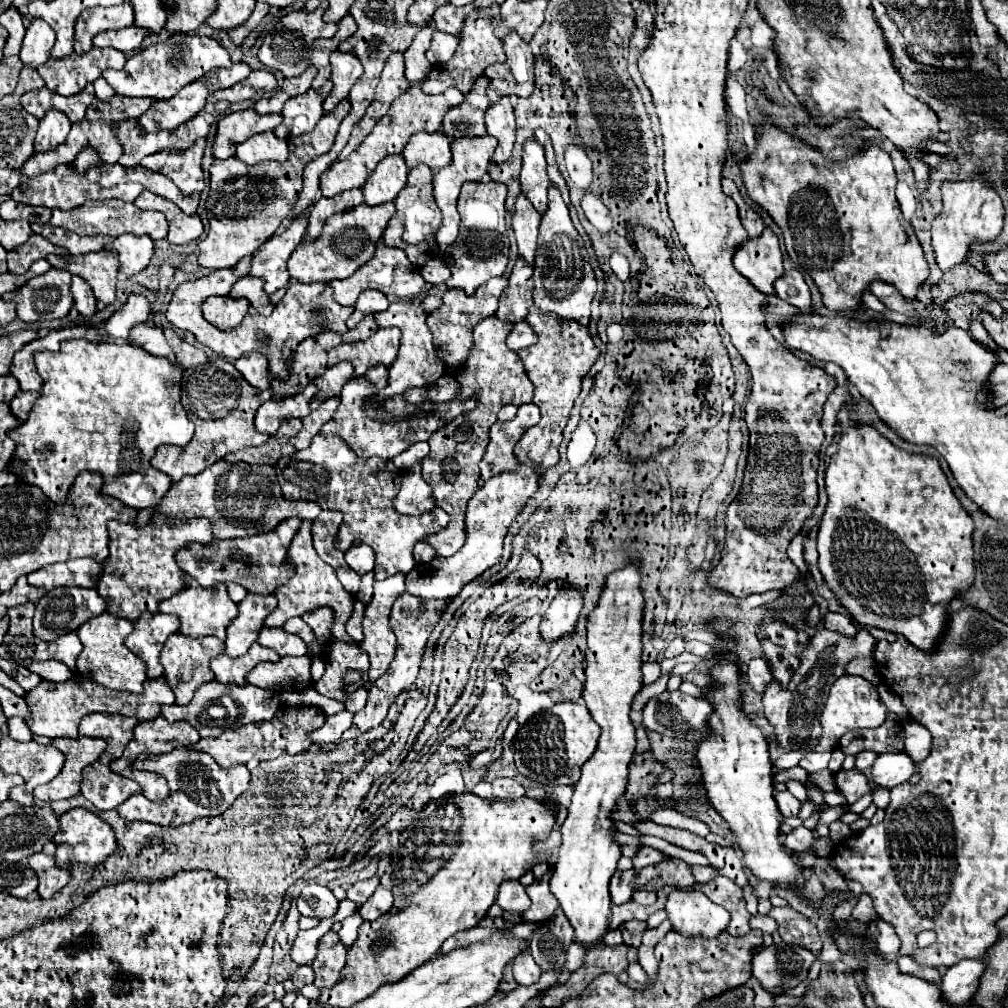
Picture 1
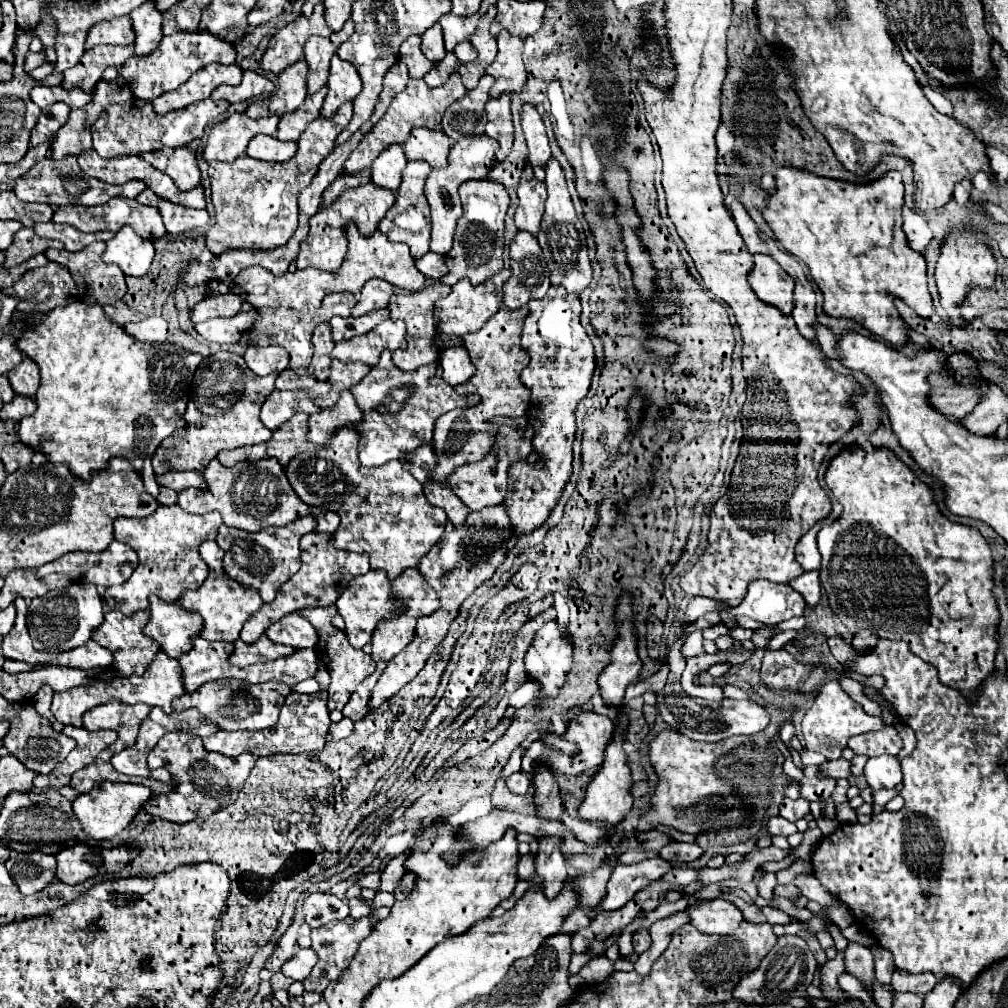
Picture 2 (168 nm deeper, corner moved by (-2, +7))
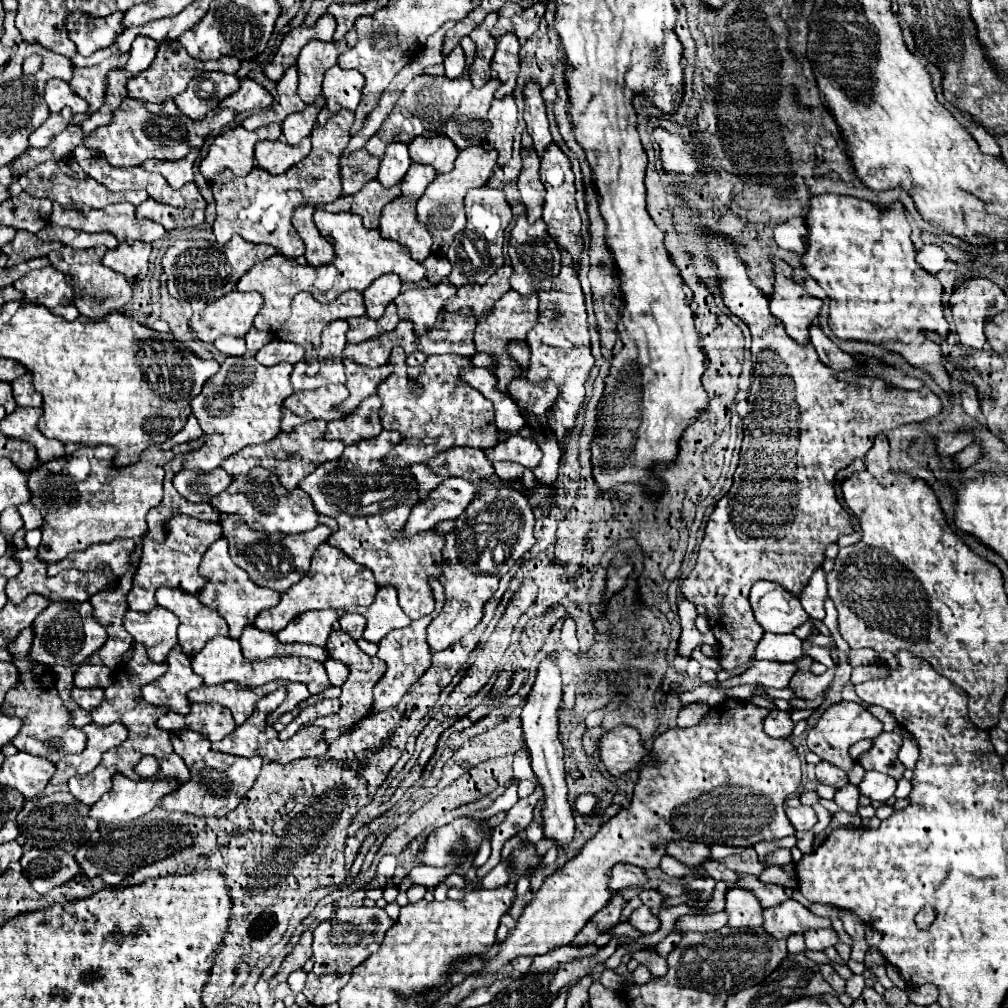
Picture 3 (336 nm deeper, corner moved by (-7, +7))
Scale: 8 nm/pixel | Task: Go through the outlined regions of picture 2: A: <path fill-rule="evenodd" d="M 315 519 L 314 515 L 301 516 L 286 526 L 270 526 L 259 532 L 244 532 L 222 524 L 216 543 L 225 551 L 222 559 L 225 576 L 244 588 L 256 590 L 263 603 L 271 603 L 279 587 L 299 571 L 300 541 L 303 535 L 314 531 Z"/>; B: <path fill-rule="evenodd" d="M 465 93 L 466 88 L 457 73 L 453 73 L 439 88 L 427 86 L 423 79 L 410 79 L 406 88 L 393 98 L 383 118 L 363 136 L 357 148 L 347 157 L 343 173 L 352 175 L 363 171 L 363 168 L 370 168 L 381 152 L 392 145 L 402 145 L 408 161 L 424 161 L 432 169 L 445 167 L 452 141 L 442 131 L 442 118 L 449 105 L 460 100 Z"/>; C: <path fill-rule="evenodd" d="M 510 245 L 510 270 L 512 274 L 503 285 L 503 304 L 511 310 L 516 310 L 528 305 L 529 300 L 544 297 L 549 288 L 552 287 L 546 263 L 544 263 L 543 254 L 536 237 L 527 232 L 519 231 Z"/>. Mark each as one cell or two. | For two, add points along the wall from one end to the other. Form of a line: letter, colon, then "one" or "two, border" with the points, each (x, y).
A: one
B: two, border (441, 130), (423, 126), (415, 127), (402, 144)
C: one

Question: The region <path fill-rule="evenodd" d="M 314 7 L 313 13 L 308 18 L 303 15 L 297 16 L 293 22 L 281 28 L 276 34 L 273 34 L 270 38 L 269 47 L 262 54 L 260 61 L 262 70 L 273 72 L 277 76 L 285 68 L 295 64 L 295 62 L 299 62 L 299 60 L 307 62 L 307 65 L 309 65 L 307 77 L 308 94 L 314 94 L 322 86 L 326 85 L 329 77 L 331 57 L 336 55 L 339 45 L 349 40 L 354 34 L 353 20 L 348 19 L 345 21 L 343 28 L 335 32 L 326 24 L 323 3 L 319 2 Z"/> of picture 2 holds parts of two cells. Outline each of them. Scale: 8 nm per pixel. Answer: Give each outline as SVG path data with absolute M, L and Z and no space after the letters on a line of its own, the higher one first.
M323 3L314 6L311 16L297 16L293 22L281 28L271 36L269 47L262 54L260 65L262 70L279 75L285 68L304 60L304 47L307 39L313 35L331 36L331 30L324 18Z
M348 19L338 32L331 36L313 35L307 39L304 47L304 61L309 65L307 77L308 94L314 94L326 85L329 77L331 57L336 55L339 45L354 34L353 20Z

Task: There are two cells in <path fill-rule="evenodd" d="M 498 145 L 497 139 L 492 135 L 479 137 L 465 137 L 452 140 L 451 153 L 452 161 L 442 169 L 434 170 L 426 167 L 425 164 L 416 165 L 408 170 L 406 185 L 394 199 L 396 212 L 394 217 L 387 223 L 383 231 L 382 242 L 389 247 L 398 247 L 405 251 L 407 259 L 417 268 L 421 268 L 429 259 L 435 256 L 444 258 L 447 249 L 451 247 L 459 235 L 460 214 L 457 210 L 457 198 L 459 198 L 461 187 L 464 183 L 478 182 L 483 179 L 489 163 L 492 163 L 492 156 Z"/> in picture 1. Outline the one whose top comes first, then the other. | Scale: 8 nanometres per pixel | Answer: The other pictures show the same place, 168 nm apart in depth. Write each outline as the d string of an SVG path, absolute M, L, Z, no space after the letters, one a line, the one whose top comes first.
M482 135L479 137L465 137L452 140L451 153L452 161L442 169L434 170L432 178L433 197L439 210L441 210L442 221L434 236L434 242L438 246L438 256L444 258L447 249L451 247L459 235L460 214L457 210L457 198L459 198L461 187L464 183L478 182L483 179L489 163L492 163L492 156L498 145L497 139L492 135Z
M425 164L416 165L408 170L406 185L394 199L396 212L383 231L382 242L389 247L405 251L407 259L421 268L429 259L438 256L438 246L434 236L442 221L441 210L433 197L432 178L434 172Z

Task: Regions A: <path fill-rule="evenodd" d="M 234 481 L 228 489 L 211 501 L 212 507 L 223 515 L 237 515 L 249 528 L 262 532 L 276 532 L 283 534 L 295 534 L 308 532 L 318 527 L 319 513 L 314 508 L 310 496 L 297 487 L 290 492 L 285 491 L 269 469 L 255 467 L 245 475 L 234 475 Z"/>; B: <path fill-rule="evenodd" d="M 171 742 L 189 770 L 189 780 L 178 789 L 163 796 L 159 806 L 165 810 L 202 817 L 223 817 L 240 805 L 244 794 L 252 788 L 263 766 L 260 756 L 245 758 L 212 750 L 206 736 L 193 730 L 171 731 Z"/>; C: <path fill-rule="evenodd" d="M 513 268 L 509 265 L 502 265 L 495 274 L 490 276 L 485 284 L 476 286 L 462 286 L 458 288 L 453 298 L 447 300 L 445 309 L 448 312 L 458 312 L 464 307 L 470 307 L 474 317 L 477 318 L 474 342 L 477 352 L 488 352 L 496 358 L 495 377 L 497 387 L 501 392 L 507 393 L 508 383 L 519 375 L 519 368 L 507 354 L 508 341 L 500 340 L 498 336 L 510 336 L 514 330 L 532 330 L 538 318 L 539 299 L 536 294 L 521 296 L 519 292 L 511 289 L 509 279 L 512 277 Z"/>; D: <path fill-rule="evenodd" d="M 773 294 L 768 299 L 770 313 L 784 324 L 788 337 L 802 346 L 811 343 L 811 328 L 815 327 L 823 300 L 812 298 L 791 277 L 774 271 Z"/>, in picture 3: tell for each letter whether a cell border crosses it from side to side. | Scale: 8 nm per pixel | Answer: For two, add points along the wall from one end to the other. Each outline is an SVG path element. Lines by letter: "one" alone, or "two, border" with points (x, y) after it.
A: one
B: one
C: two, border (510, 288), (485, 314), (477, 319)
D: one

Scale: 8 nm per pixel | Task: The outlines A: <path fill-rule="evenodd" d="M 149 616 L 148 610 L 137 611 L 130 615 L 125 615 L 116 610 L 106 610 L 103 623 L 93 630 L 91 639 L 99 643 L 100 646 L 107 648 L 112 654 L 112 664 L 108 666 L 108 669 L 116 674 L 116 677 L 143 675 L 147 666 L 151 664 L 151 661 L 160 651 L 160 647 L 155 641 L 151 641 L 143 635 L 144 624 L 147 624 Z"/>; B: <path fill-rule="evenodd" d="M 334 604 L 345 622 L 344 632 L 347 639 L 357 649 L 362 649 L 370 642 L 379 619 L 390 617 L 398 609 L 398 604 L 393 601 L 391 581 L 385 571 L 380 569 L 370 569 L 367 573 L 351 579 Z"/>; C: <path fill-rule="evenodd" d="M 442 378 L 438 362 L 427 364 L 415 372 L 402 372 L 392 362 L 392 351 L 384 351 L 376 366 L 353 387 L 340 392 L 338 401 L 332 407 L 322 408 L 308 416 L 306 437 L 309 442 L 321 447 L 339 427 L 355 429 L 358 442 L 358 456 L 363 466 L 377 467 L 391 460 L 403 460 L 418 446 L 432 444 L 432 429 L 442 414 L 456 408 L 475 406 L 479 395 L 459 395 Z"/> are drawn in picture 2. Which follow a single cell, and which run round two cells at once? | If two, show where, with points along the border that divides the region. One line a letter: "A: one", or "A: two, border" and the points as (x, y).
A: one
B: one
C: two, border (349, 389), (361, 413), (361, 418), (351, 426)

